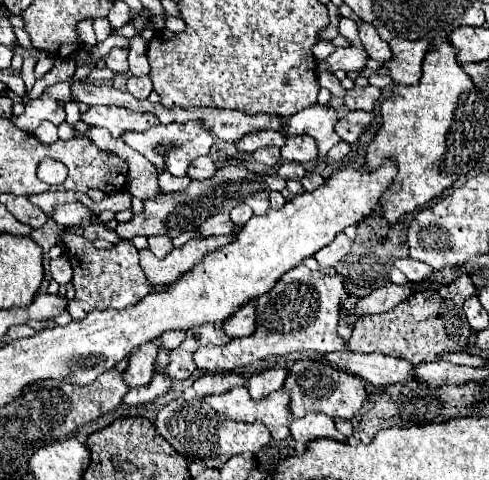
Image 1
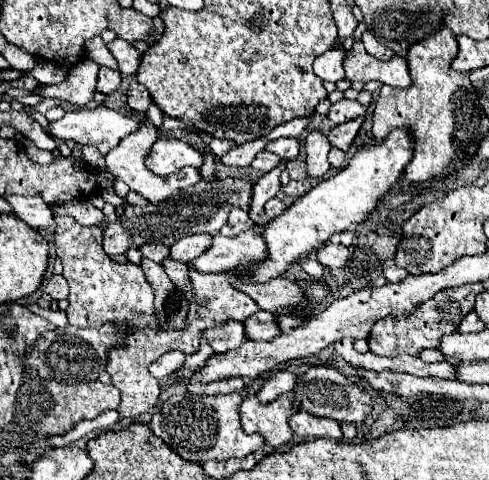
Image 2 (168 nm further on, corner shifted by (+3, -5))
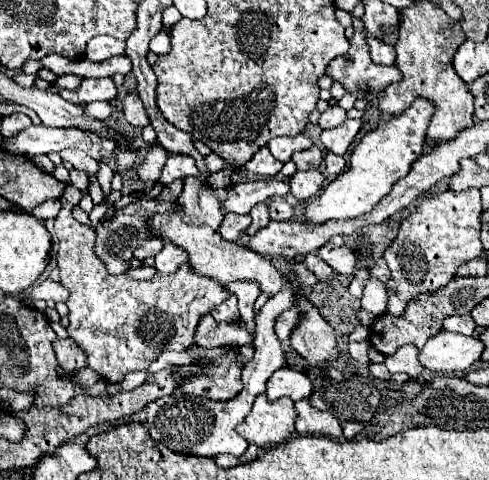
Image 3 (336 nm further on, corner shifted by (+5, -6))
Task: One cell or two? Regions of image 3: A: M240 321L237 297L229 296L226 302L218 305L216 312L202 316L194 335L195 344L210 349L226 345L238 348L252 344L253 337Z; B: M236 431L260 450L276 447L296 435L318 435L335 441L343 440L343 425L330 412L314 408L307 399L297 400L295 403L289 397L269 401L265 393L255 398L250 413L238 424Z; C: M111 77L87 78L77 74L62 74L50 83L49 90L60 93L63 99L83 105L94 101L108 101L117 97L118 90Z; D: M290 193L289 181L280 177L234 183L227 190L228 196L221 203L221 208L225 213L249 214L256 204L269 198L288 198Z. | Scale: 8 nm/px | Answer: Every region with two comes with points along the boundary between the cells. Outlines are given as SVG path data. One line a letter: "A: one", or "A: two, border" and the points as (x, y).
A: two, border (210, 315), (217, 321), (235, 324), (239, 322)
B: two, border (295, 403), (293, 406), (296, 412), (294, 421), (296, 434)
C: two, border (82, 78), (75, 90), (70, 91), (62, 88), (58, 92)
D: one

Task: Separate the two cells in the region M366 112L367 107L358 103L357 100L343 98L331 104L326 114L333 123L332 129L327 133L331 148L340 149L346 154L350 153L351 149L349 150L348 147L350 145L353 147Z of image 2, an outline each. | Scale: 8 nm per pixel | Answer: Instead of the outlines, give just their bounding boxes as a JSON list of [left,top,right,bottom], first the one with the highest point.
[[326,99,367,126],[327,116,364,154]]

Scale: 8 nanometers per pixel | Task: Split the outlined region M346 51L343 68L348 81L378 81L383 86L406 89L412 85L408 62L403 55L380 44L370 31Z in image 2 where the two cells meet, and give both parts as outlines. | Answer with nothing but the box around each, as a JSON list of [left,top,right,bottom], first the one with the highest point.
[[361,31,397,61],[343,41,412,89]]

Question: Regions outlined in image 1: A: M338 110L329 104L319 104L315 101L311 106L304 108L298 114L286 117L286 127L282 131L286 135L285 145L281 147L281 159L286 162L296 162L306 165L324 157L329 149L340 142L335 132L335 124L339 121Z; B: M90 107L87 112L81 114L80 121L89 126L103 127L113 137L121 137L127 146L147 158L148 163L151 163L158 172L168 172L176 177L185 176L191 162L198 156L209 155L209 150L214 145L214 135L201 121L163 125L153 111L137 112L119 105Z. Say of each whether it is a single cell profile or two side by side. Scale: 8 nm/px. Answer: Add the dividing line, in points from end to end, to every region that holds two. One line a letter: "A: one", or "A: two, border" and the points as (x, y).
A: two, border (286, 135), (310, 135), (316, 142), (318, 157)
B: two, border (159, 123), (144, 131), (124, 131), (121, 136)

